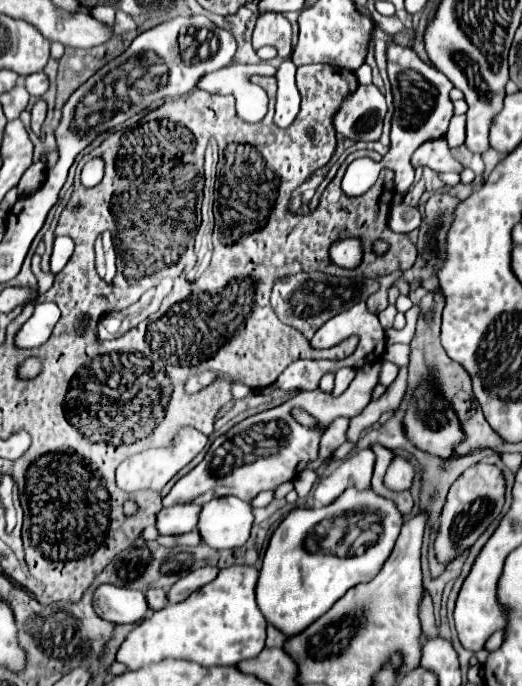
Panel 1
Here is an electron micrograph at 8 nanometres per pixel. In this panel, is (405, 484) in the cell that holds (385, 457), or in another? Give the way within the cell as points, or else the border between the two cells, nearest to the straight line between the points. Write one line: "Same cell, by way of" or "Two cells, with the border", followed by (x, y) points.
Two cells, with the border (389, 492), (384, 479), (386, 478), (389, 466), (396, 459), (397, 455)

